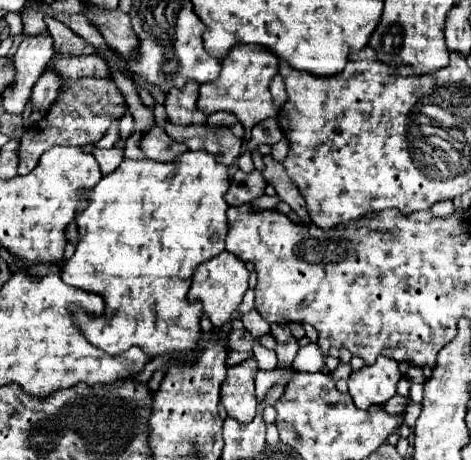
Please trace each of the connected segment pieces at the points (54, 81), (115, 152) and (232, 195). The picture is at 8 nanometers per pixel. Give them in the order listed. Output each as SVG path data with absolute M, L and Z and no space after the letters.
M44 71L32 89L32 97L30 97L32 109L34 111L48 111L50 105L56 101L58 87L60 87L60 77L54 71Z
M112 147L112 149L94 149L92 155L94 155L96 161L100 163L102 175L112 173L112 171L124 161L124 151L122 151L120 147Z
M236 171L232 181L230 181L230 189L224 195L226 203L232 207L250 203L252 199L260 197L260 173L252 171L252 173L244 173L244 171Z

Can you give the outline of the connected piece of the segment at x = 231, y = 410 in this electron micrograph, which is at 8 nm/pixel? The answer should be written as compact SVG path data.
M250 357L240 365L228 367L228 373L222 383L220 401L226 407L228 415L240 423L250 423L256 413L256 395L254 395L256 371L258 363L254 357Z

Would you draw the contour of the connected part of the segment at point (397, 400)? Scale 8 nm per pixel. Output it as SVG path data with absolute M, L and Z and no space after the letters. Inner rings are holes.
M394 395L382 409L388 413L388 415L398 415L398 413L402 413L402 409L408 405L408 401L406 399L402 399L400 395Z

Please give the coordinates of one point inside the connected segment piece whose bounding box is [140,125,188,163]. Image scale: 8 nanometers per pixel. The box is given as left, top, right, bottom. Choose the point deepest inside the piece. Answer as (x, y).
(156, 145)

